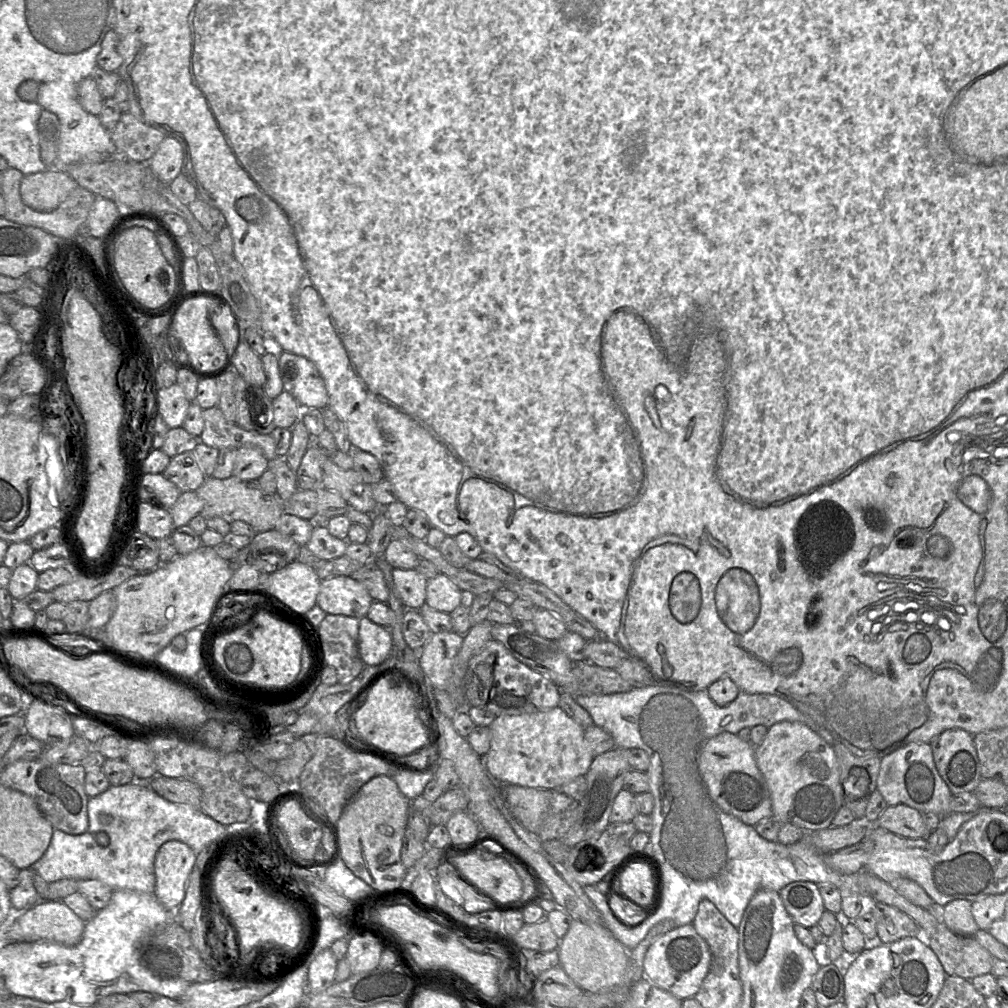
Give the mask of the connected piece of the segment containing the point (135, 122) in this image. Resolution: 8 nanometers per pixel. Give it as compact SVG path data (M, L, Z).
M131 112L122 113L110 131L118 155L138 162L148 162L166 134L145 123Z

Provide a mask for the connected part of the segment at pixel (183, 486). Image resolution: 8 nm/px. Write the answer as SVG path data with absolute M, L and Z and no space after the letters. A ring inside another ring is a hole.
M194 451L183 452L172 457L162 474L181 492L196 491L206 479Z

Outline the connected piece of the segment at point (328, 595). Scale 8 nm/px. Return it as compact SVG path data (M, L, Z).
M334 576L320 582L317 605L328 615L361 619L373 603L367 589L351 576Z

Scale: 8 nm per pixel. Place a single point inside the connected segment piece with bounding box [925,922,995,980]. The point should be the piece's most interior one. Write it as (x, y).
(961, 956)

